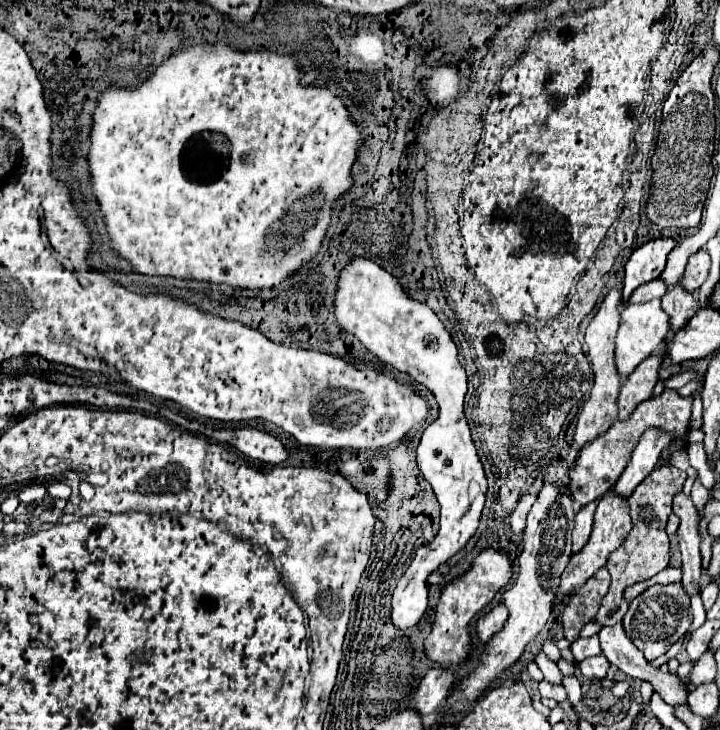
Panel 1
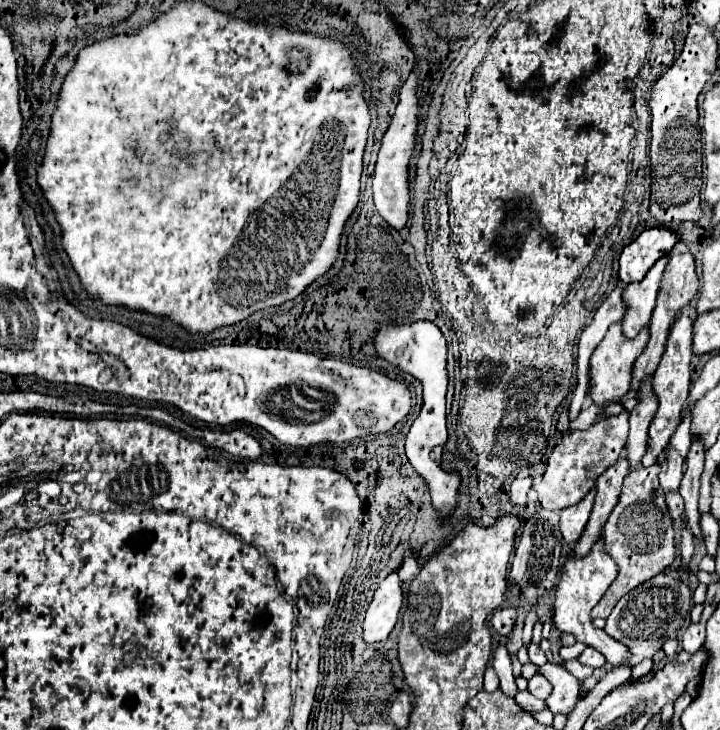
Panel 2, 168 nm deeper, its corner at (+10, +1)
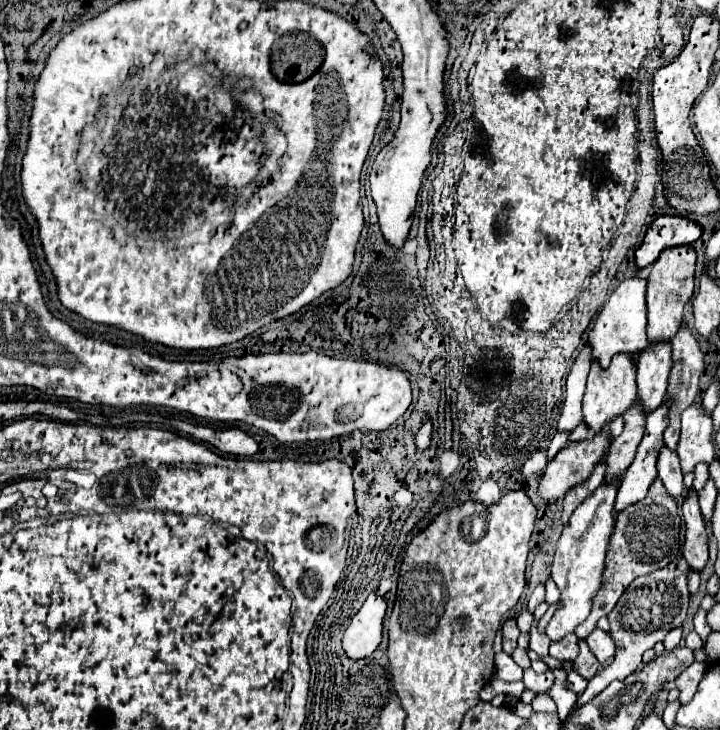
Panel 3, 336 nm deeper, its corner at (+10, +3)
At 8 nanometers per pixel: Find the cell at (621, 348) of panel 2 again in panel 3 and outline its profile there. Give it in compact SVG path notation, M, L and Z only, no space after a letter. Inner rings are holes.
M614 355L606 371L600 369L598 363L592 363L584 401L582 401L586 427L594 433L600 433L614 417L624 415L624 411L634 403L634 399L636 399L636 369L632 355Z

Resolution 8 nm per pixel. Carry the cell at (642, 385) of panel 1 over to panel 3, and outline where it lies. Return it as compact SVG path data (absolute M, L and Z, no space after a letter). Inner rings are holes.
M678 245L664 249L658 261L652 263L652 271L648 275L648 289L646 289L650 343L656 339L670 341L672 335L678 331L684 307L694 293L694 269L696 269L696 251L692 245Z

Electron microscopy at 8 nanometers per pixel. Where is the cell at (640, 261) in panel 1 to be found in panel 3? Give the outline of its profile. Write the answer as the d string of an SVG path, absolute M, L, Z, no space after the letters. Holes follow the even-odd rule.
M660 215L646 231L644 243L636 251L636 265L646 267L658 259L658 255L674 245L686 245L700 239L702 227L696 221L678 215Z

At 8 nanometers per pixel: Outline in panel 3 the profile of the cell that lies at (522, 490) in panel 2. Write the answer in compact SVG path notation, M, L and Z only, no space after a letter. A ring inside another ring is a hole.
M544 449L536 451L536 453L524 463L524 475L528 477L528 475L532 475L532 473L538 473L542 467L546 467L546 453L544 453Z

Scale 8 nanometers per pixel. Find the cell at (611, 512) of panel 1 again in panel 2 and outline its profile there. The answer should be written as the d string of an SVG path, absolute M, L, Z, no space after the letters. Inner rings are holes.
M624 457L620 461L616 461L610 469L606 469L604 475L598 477L596 481L596 499L594 499L594 507L590 513L590 519L586 523L586 529L582 533L582 537L578 539L578 543L574 545L572 555L574 557L584 557L586 553L592 551L594 543L600 539L602 527L606 523L606 519L610 517L612 509L618 503L620 497L620 489L622 489L622 479L628 475L628 461L624 461Z

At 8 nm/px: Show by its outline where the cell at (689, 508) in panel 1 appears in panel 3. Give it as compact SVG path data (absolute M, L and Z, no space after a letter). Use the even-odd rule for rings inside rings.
M682 321L680 329L676 331L676 335L672 337L672 359L674 359L674 367L670 371L670 379L668 379L668 391L664 395L664 401L668 403L668 427L664 429L664 443L672 449L676 449L678 437L680 437L680 415L686 407L690 407L690 403L694 403L694 399L698 397L698 377L704 371L704 355L700 351L698 341L694 339L694 335L690 333L686 321Z

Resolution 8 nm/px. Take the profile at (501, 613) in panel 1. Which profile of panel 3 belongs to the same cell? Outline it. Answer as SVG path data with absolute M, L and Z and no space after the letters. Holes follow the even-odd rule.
M506 619L502 625L502 641L504 641L504 651L512 653L516 649L516 641L518 641L518 627L516 627L516 619Z

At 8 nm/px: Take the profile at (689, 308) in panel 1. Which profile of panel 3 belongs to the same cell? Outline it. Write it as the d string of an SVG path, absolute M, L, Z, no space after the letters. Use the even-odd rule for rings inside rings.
M660 405L654 413L648 415L646 433L638 445L636 457L620 481L616 507L614 507L616 513L624 511L632 503L640 503L648 493L648 487L656 479L656 455L660 451L660 443L664 443L662 433L664 427L668 425L666 415L668 415L666 405Z

